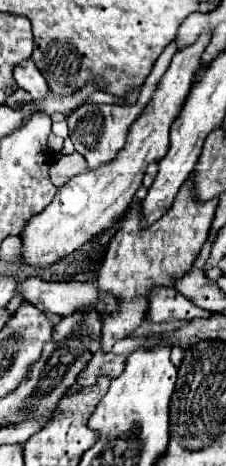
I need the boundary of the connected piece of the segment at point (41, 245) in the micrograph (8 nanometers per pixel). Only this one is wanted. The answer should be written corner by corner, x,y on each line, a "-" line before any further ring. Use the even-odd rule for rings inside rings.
204,32
198,38
196,44
192,44
192,46
188,46
188,48
184,48
184,50
180,50
180,52
174,54
172,64
166,70
166,74
162,76
162,80
160,80
160,84
158,84
158,88
154,92
152,102
144,108
144,112
138,116
138,120
130,126
126,146
118,152
118,156
110,164
104,164
104,166
100,166
94,172
86,172
86,174
78,174
78,176
70,178
62,188
58,188
58,192
56,192
54,200
50,202
50,206
46,206
44,212
40,212
38,216
34,216
26,224
26,228
20,232
20,238
22,238
22,260
24,260
24,264
34,266
34,268
50,266
50,264
54,264
54,262
70,256
72,252
80,250
84,244
92,242
102,230
110,228
116,220
120,220
126,214
126,210
130,208
130,204
134,200
136,190
142,186
142,176
144,176
146,166
152,164
152,162
160,162
162,156
168,152
168,132
170,132
170,126
176,120
176,116
180,114
180,108
182,108
182,104
184,104
190,88
192,88
192,78
194,78
194,74
200,68
200,56
202,56
208,40
210,40
210,32

